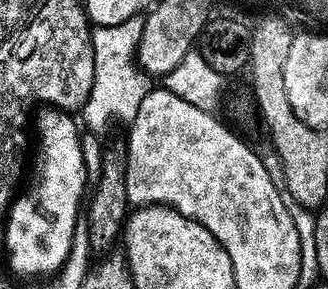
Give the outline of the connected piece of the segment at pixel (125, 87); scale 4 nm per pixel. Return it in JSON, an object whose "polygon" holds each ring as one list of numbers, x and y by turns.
{"polygon":[[141,18,129,20,119,27,99,27,93,32,96,75,90,99,84,108,84,116,86,115,88,125,86,127,99,137,105,136,105,131,113,123,133,123,134,118,140,113,140,105,144,105,144,101,150,95,151,76,138,65,138,46,143,33,144,22]]}

